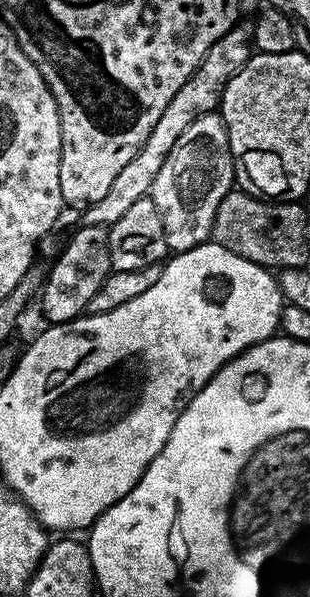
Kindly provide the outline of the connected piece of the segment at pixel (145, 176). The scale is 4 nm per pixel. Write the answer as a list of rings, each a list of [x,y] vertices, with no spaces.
[[[236,24],[232,30],[225,32],[225,36],[221,36],[221,40],[217,40],[217,44],[213,44],[213,48],[209,48],[209,52],[205,52],[205,60],[201,60],[193,76],[189,76],[189,80],[185,80],[185,84],[177,88],[177,96],[169,100],[169,108],[161,112],[161,120],[153,124],[153,132],[149,132],[149,140],[141,144],[137,156],[133,156],[133,160],[129,160],[129,164],[121,168],[121,173],[114,178],[109,192],[101,200],[97,200],[97,204],[82,211],[82,221],[86,225],[110,228],[114,222],[121,220],[121,216],[125,216],[126,210],[136,200],[148,197],[153,188],[153,180],[157,180],[157,172],[161,172],[161,164],[165,164],[165,156],[169,156],[169,152],[173,152],[173,144],[177,144],[177,136],[181,136],[181,132],[185,132],[185,128],[189,128],[193,120],[216,113],[220,109],[229,80],[233,80],[233,76],[249,61],[253,53],[251,26],[243,25]]]

